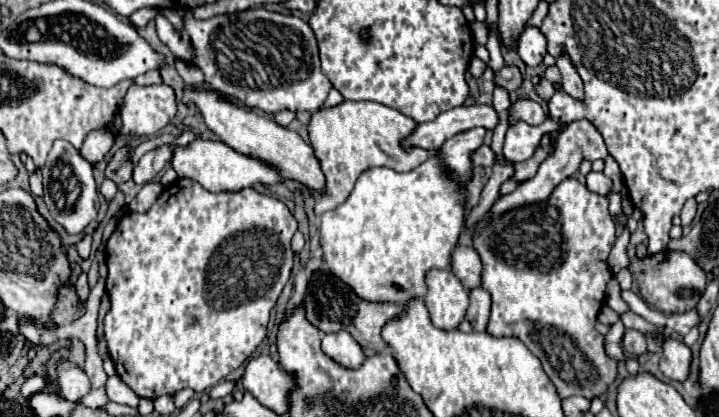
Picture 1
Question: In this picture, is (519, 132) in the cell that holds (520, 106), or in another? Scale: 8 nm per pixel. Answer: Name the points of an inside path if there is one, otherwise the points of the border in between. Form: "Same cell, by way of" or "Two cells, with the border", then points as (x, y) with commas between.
Two cells, with the border (509, 124), (514, 124), (518, 121), (525, 121), (526, 123), (528, 123), (528, 125), (538, 126), (544, 123), (544, 121), (547, 120), (547, 118)

